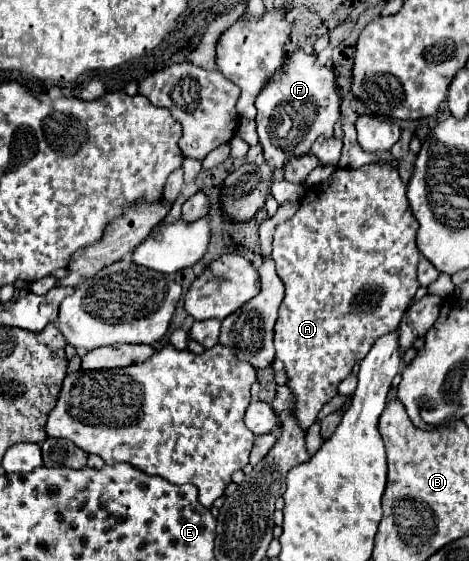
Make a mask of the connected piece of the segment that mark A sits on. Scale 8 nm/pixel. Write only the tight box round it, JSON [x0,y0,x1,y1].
[273,162,419,430]

